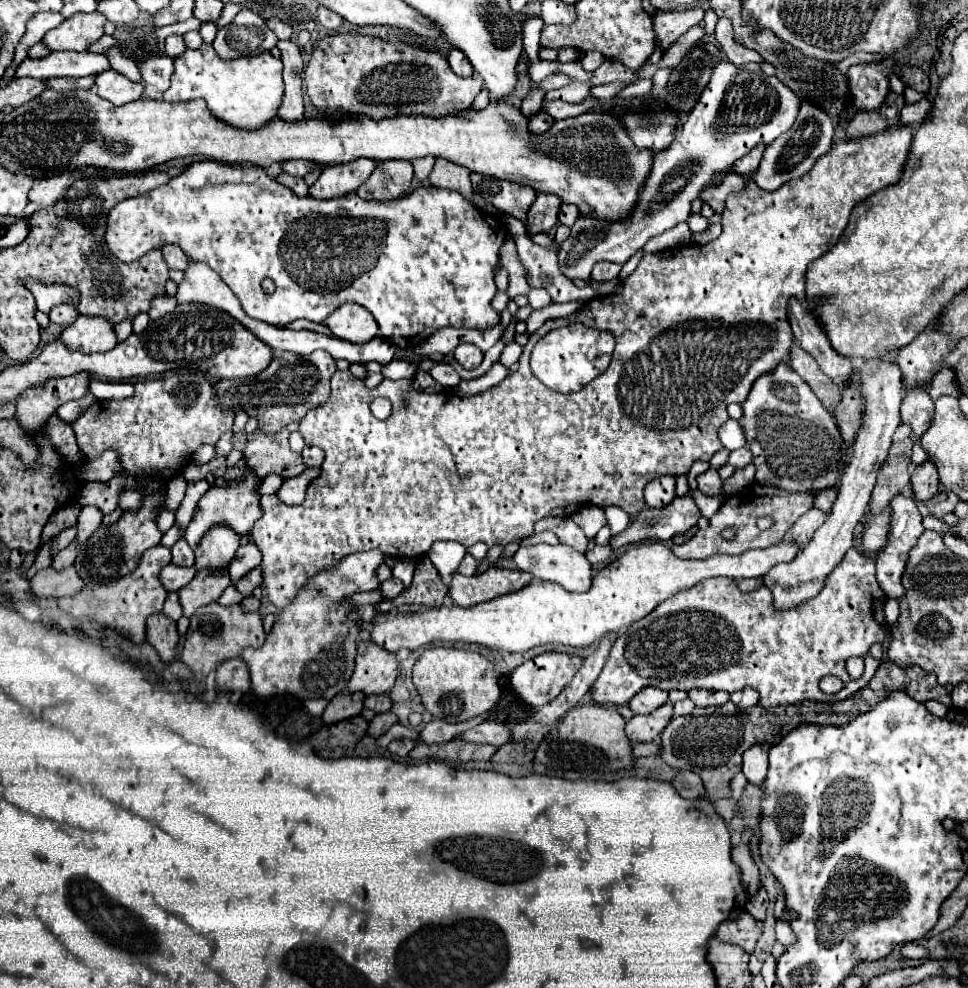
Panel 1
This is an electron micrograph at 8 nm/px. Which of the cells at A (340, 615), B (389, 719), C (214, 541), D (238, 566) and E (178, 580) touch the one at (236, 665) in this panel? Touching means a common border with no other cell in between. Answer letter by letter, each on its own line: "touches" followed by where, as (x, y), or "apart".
A: touches (248, 671)
B: apart
C: apart
D: apart
E: apart

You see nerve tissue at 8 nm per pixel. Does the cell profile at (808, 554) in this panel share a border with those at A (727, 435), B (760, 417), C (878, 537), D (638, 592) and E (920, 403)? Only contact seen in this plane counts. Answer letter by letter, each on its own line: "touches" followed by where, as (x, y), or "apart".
A: apart
B: touches (848, 460)
C: touches (862, 518)
D: touches (782, 562)
E: touches (900, 406)

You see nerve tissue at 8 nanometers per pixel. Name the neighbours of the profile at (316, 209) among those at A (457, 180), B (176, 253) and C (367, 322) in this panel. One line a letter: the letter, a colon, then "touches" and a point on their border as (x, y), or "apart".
A: touches (442, 187)
B: touches (180, 247)
C: touches (362, 307)

